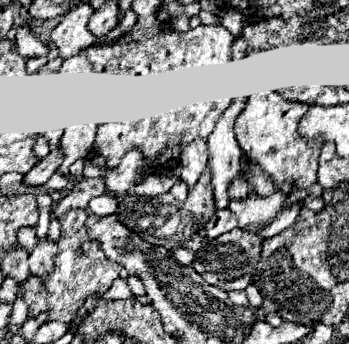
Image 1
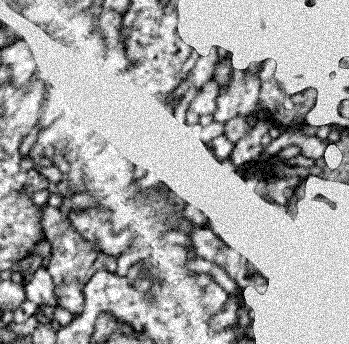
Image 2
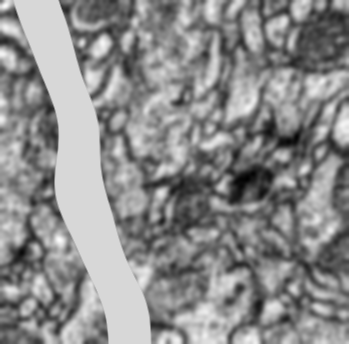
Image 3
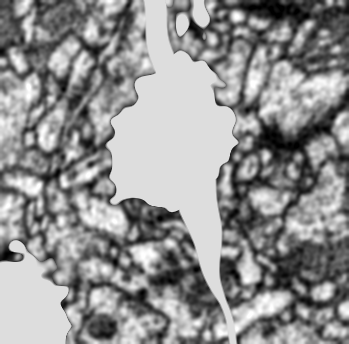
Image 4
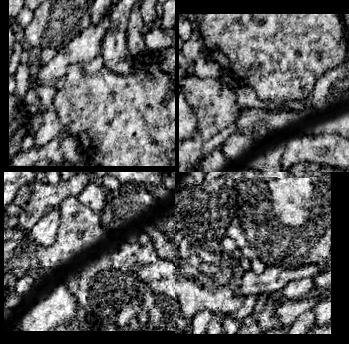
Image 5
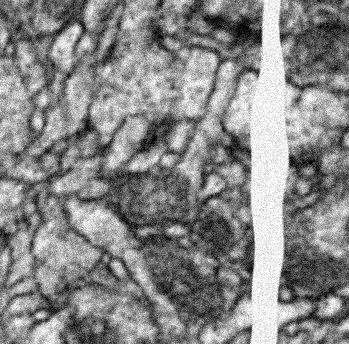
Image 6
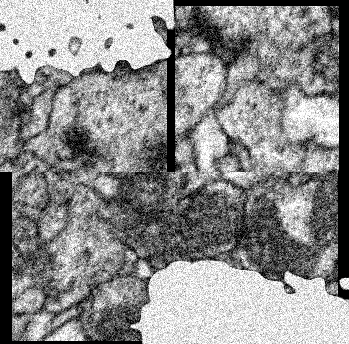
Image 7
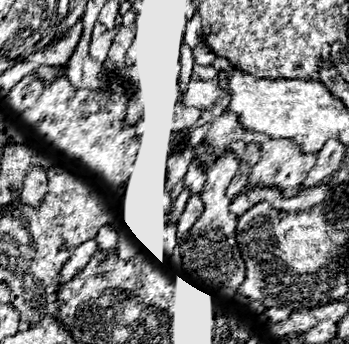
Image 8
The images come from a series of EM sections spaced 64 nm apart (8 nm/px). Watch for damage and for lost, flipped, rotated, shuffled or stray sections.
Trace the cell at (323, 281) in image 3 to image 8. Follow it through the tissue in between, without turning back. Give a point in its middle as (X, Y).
(325, 333)

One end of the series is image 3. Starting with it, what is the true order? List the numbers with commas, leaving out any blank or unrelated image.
3, 2, 4, 6, 1, 7, 5, 8

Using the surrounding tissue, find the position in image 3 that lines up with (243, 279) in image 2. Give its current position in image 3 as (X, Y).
(273, 253)

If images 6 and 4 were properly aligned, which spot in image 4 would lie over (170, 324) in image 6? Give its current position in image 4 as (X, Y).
(181, 315)

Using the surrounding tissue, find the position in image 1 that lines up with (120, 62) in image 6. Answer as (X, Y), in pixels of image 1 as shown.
(132, 45)

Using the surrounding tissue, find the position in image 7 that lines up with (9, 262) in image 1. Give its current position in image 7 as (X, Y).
(19, 238)

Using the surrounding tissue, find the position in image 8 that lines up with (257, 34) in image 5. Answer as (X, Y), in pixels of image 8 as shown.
(251, 16)

